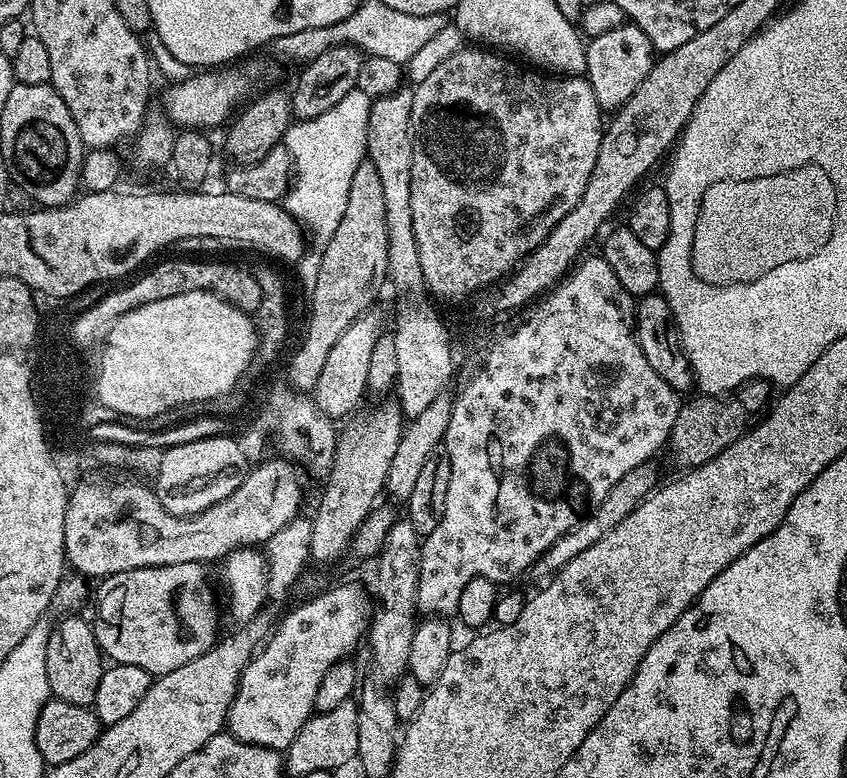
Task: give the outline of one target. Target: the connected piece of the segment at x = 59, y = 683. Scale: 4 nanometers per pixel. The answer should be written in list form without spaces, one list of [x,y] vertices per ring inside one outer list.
[[[80,614],[61,615],[64,617],[51,625],[46,642],[46,678],[49,693],[55,699],[91,708],[94,694],[98,692],[98,682],[102,682],[106,657],[94,638],[91,623],[76,615]]]

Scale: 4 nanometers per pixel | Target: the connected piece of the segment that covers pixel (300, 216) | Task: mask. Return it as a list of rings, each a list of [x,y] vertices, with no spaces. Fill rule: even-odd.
[[[355,91],[346,94],[326,114],[318,118],[296,120],[288,125],[283,145],[292,156],[294,175],[290,180],[290,191],[282,204],[294,219],[300,221],[307,235],[323,250],[338,227],[345,213],[350,180],[368,151],[368,105],[366,94]]]

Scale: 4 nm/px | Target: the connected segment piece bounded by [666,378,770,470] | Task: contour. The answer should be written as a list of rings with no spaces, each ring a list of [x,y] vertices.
[[[757,378],[740,385],[734,398],[696,394],[693,400],[688,400],[685,404],[683,401],[676,409],[674,426],[668,436],[666,452],[672,455],[673,462],[680,467],[680,470],[697,468],[710,462],[718,454],[722,454],[726,446],[738,442],[738,438],[744,436],[750,427],[748,415],[751,412],[760,414],[769,407],[768,391],[770,391],[769,385]]]

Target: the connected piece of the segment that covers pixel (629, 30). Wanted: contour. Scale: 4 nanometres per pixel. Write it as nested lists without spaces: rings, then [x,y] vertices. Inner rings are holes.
[[[625,22],[616,29],[607,30],[587,41],[584,49],[586,54],[586,79],[594,90],[594,98],[601,110],[615,110],[626,103],[630,94],[642,86],[642,78],[650,74],[654,63],[654,49],[650,38],[642,34],[637,24]]]

